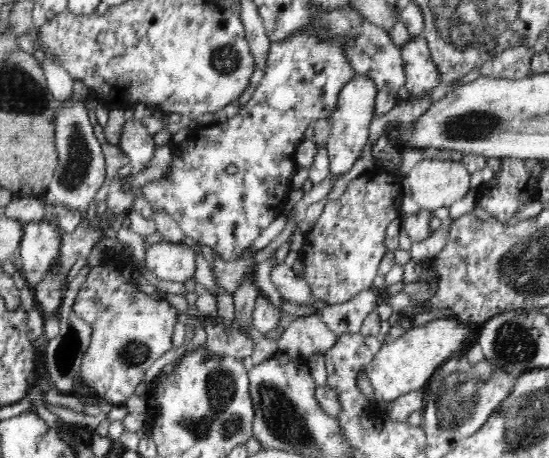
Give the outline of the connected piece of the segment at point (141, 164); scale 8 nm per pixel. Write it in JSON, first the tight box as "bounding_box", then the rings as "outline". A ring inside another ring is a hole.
{"bounding_box":[119,120,156,174],"outline":[[[125,120],[119,138],[119,148],[129,158],[130,172],[137,174],[141,172],[141,168],[145,168],[151,162],[156,144],[153,136],[140,121]]]}

